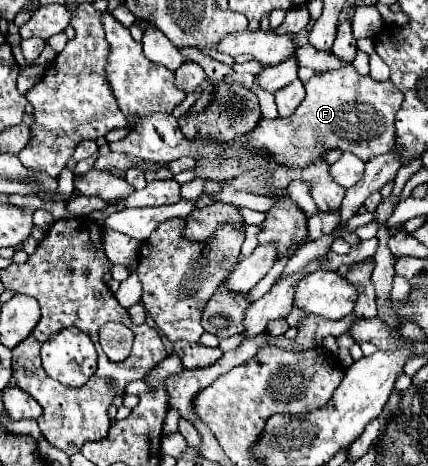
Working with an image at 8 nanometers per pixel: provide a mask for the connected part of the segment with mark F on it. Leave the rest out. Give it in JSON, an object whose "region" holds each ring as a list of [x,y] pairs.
{"region":[[[348,66],[342,70],[332,70],[326,74],[312,76],[304,84],[304,88],[308,92],[306,92],[306,98],[302,100],[302,104],[296,108],[296,112],[288,118],[276,118],[276,120],[262,118],[260,124],[248,134],[246,142],[240,144],[244,152],[256,152],[278,166],[306,168],[314,160],[326,156],[334,148],[338,148],[340,152],[352,152],[362,162],[368,162],[370,158],[386,154],[396,146],[394,116],[402,104],[402,92],[398,92],[398,88],[394,88],[394,84],[390,84],[390,80],[374,82],[370,76],[358,76],[356,70],[352,66]]]}

